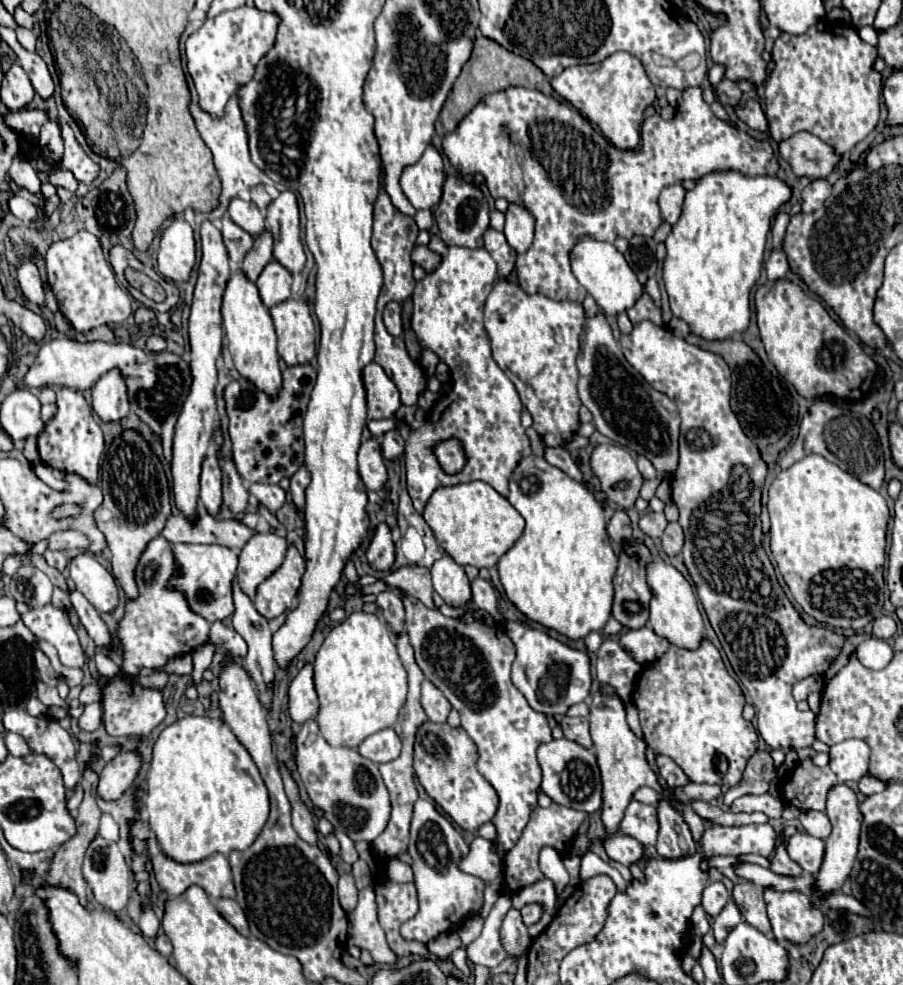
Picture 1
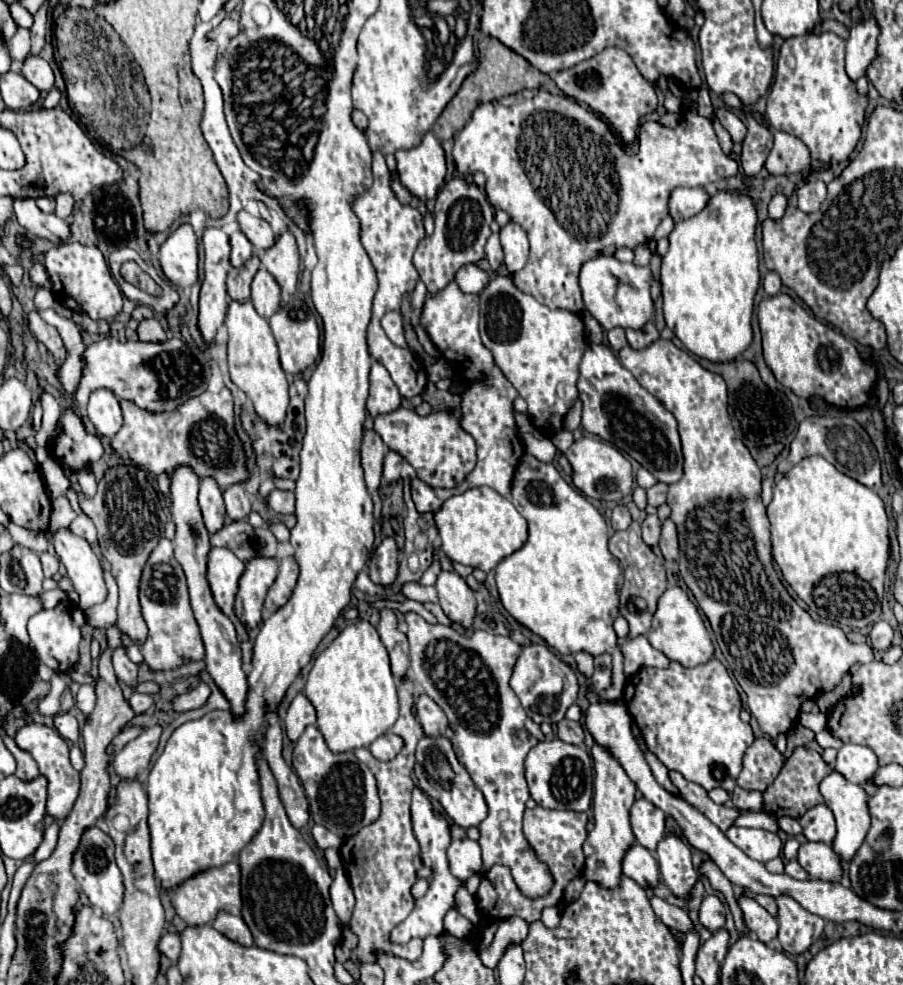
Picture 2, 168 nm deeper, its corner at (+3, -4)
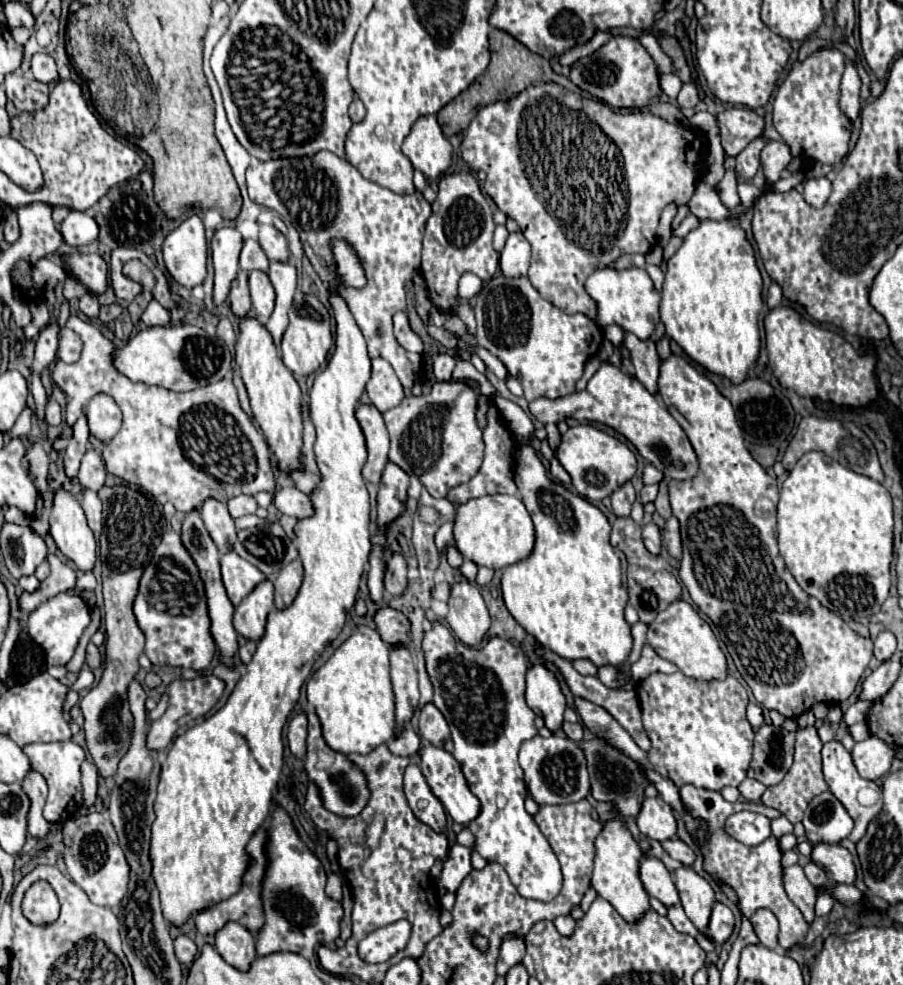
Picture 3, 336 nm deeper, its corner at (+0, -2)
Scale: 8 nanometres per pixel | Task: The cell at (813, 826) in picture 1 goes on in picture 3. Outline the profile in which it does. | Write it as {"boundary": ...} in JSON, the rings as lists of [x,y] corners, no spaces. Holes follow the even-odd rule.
{"boundary":[[[827,790],[811,800],[809,808],[805,810],[803,826],[811,844],[839,844],[851,834],[853,818],[845,810],[845,806]]]}

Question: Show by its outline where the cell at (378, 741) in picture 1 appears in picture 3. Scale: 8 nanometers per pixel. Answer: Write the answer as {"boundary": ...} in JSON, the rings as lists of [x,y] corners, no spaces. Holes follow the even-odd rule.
{"boundary":[[[407,726],[399,738],[393,738],[389,744],[389,750],[397,756],[405,756],[405,758],[415,758],[419,754],[419,748],[421,748],[421,738],[413,732],[411,726]]]}

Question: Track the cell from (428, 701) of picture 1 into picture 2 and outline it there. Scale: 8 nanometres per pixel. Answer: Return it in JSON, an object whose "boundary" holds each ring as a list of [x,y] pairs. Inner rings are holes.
{"boundary":[[[424,692],[416,702],[416,716],[428,736],[442,736],[444,730],[448,728],[448,718],[444,710]]]}

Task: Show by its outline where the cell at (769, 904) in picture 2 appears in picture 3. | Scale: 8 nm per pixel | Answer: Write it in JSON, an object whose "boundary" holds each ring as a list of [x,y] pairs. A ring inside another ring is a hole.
{"boundary":[[[683,786],[679,790],[683,806],[689,810],[689,814],[701,822],[701,828],[707,832],[707,838],[701,842],[701,854],[703,854],[703,870],[715,880],[717,886],[725,884],[731,886],[739,898],[737,908],[745,918],[751,918],[755,910],[767,908],[779,918],[779,944],[783,950],[789,950],[795,944],[803,944],[805,936],[809,932],[809,924],[805,922],[801,910],[789,900],[785,888],[783,888],[783,866],[781,866],[781,848],[775,836],[769,836],[759,846],[745,846],[739,844],[735,838],[731,838],[725,832],[725,820],[741,810],[751,810],[765,814],[767,818],[779,818],[781,812],[769,806],[763,806],[761,802],[747,802],[739,800],[735,804],[727,802],[719,792],[713,790],[701,790],[695,786]]]}

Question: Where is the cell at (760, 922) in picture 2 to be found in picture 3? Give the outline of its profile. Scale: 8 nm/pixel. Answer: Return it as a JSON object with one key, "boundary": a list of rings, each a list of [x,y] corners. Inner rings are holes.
{"boundary":[[[757,910],[749,922],[753,924],[753,930],[759,938],[759,942],[771,950],[775,950],[779,944],[777,944],[777,934],[779,934],[779,922],[775,918],[773,912],[769,910]]]}

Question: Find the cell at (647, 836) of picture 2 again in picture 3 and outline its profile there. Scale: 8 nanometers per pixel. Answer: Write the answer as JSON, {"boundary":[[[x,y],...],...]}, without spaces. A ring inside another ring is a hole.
{"boundary":[[[645,798],[637,816],[637,826],[649,840],[669,840],[677,832],[673,808],[661,798]]]}

